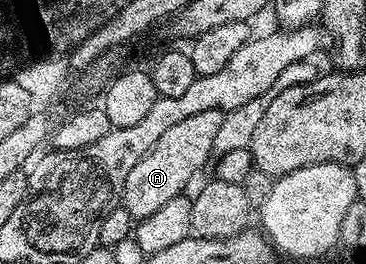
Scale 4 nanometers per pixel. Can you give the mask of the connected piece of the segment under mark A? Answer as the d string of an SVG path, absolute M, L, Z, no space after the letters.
M205 109L205 113L193 113L193 117L185 117L185 121L172 125L158 139L157 145L153 145L153 149L149 149L149 153L145 153L145 157L141 157L141 161L137 161L137 165L133 165L133 169L129 169L129 177L125 177L125 189L123 190L121 205L131 214L132 220L138 221L149 217L149 213L157 213L157 209L162 209L167 202L173 201L173 197L182 195L188 190L187 182L207 162L212 162L213 141L217 137L217 129L221 129L223 117L224 112L213 109Z

